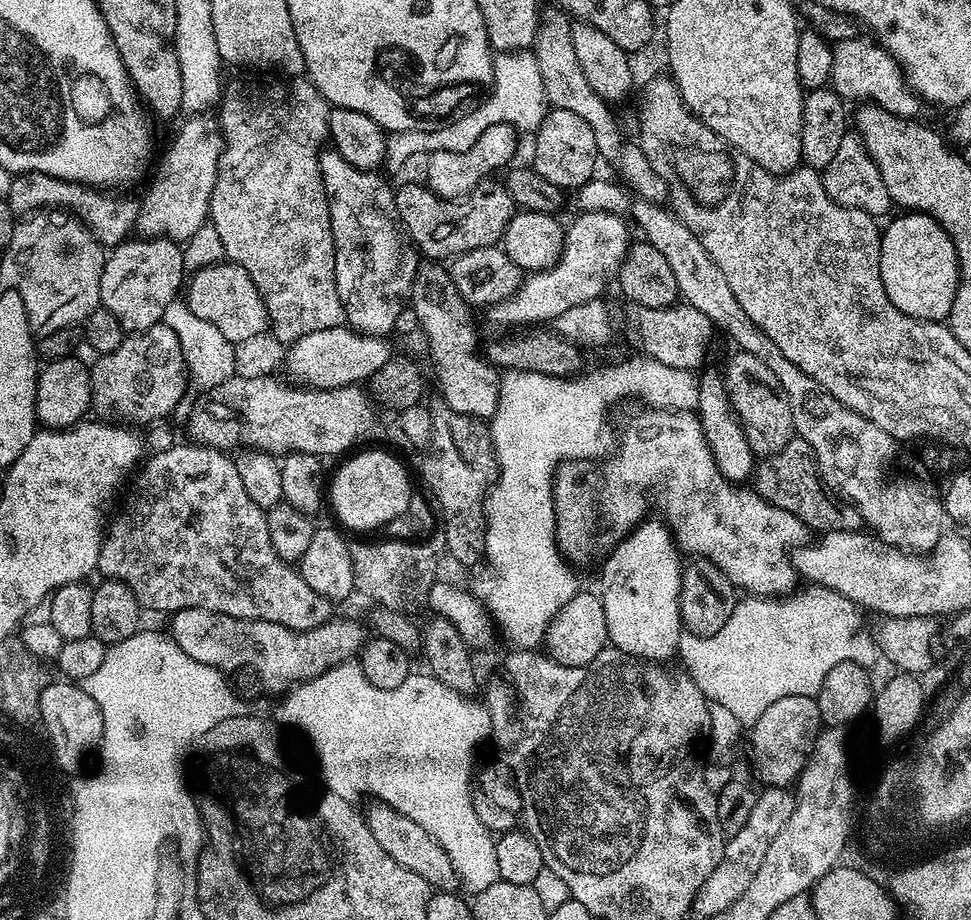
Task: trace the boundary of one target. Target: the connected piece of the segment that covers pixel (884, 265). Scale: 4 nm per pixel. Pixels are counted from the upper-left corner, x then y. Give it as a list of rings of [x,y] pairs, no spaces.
[[[900,214],[896,221],[884,232],[880,240],[880,272],[878,268],[878,284],[884,287],[891,307],[903,316],[917,322],[924,320],[943,321],[952,305],[954,291],[954,264],[950,259],[950,244],[942,238],[941,229],[928,214]]]

